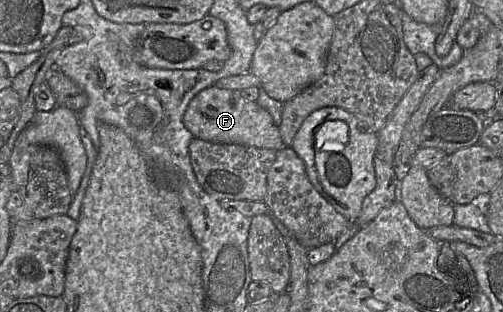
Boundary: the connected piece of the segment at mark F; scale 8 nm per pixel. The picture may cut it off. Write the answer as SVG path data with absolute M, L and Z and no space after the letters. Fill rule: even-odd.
M215 85L203 89L190 101L183 116L183 123L194 138L209 142L239 144L276 151L281 150L285 146L279 127L274 124L272 116L266 109L261 107L257 102L248 101L237 90L219 88Z

